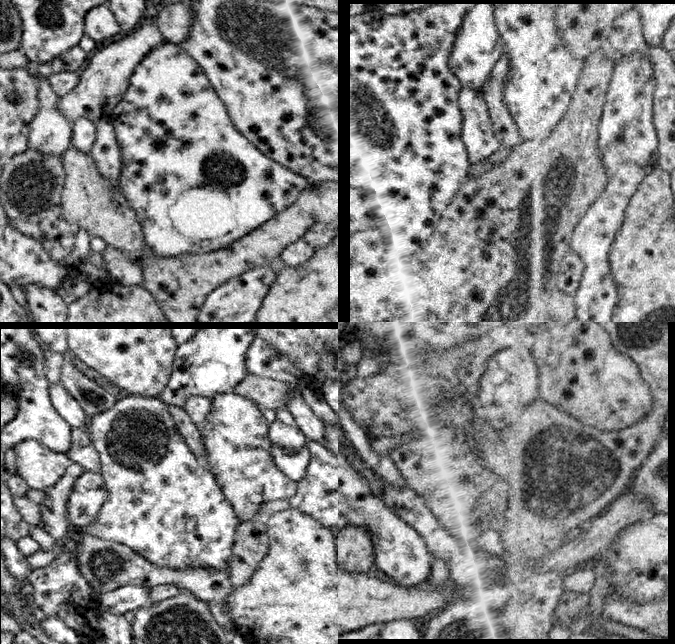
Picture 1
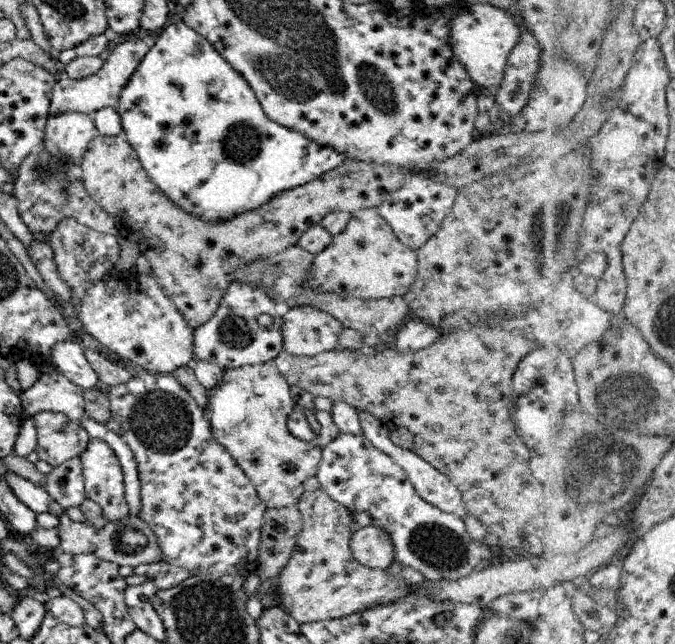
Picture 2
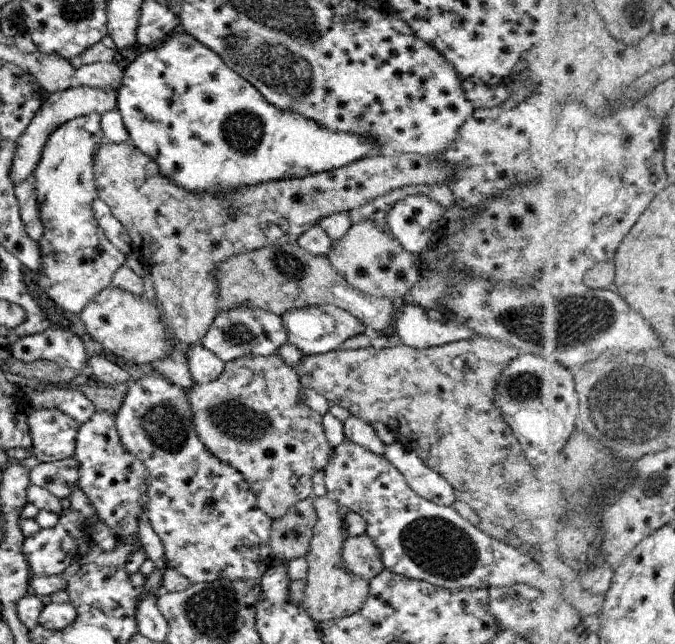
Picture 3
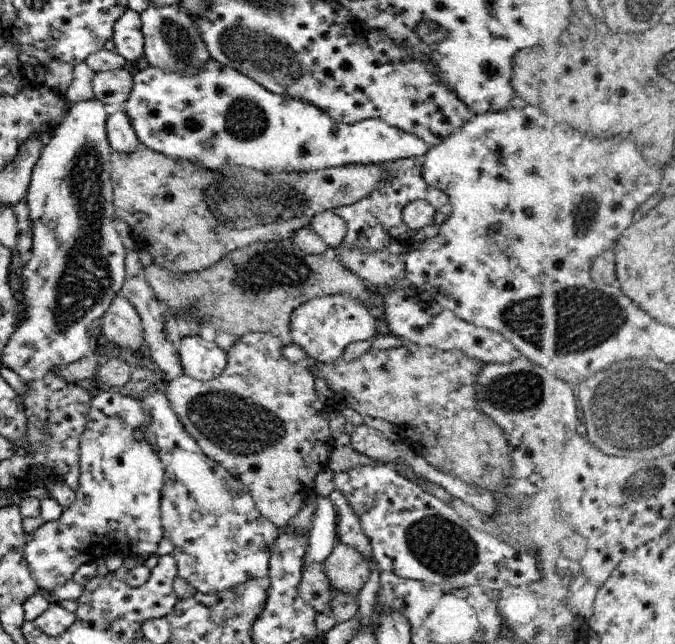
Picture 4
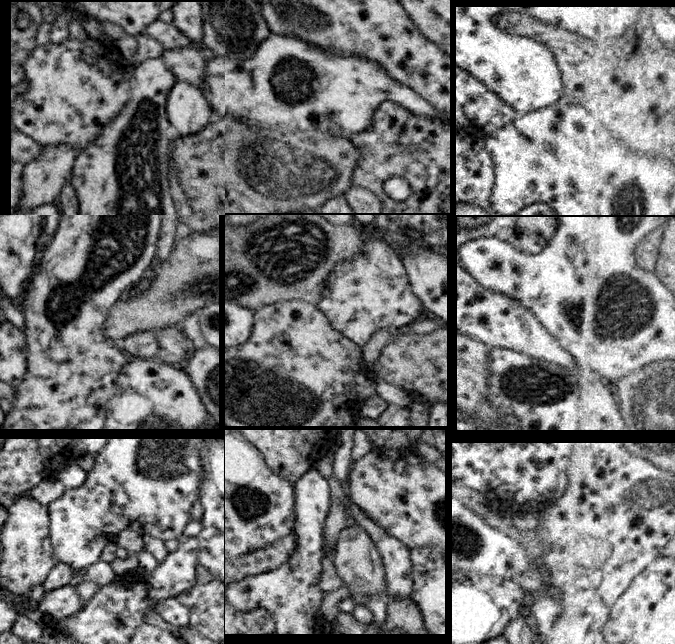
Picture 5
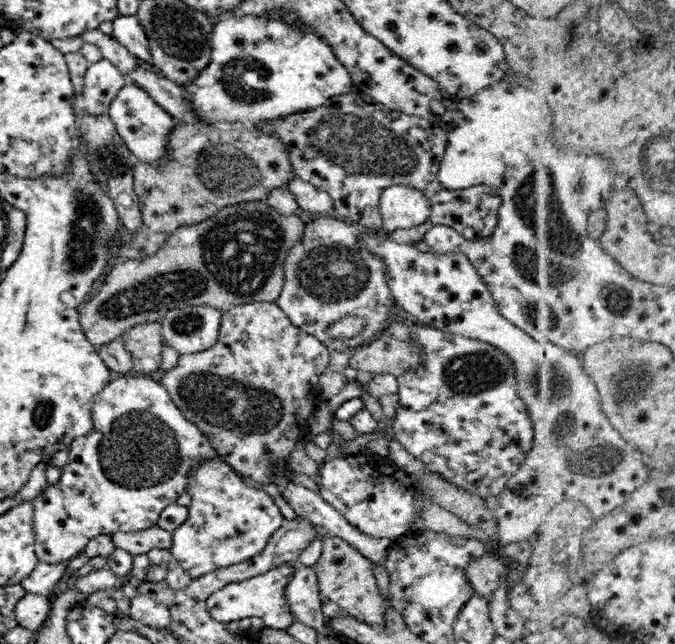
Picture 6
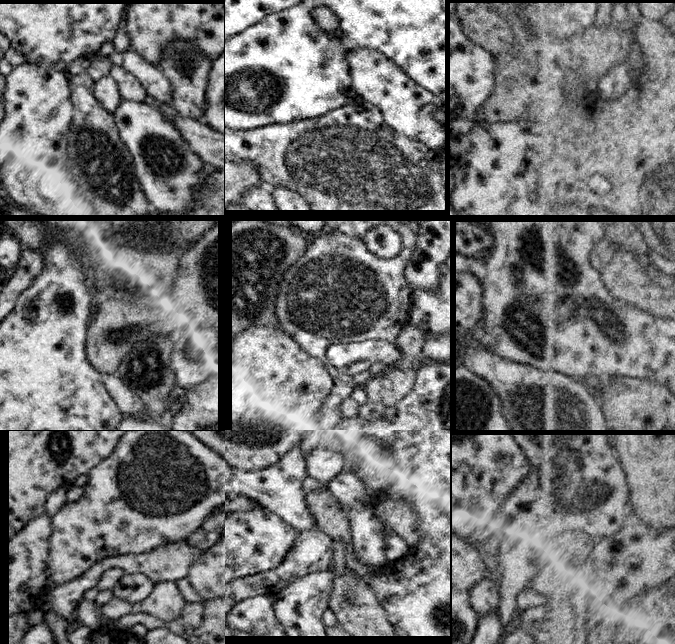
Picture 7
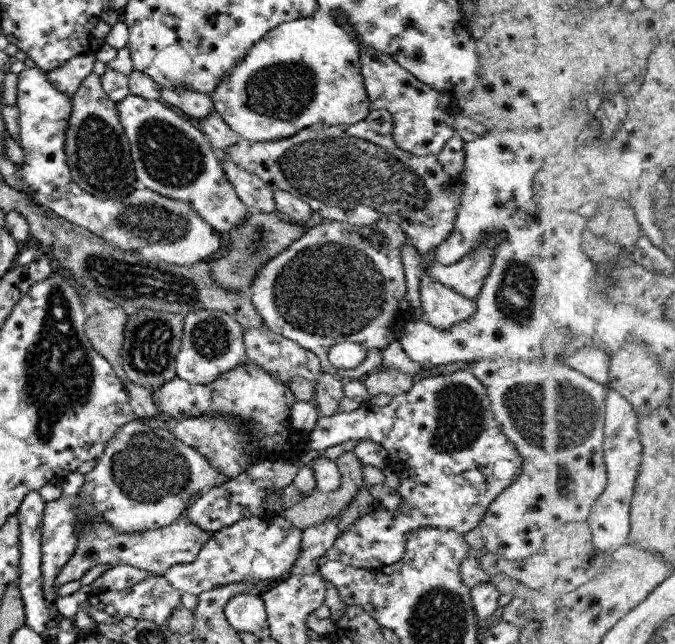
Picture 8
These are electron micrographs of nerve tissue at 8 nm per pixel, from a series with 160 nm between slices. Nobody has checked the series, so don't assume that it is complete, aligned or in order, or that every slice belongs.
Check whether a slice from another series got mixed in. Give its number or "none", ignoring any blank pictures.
none

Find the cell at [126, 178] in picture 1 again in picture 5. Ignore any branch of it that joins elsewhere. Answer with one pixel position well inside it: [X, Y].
[289, 85]

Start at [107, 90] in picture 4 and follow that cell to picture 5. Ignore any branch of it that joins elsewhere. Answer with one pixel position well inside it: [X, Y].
[186, 63]

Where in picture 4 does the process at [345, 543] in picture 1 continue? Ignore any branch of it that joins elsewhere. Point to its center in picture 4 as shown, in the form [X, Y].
[347, 572]

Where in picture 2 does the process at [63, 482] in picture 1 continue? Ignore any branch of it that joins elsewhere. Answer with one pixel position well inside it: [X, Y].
[65, 485]

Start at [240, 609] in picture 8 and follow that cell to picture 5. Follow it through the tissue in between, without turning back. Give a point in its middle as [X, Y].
[290, 595]

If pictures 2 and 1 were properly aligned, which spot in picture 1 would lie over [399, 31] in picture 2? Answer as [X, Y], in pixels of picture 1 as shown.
[387, 44]

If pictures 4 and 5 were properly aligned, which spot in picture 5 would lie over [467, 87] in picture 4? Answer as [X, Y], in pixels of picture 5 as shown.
[516, 79]

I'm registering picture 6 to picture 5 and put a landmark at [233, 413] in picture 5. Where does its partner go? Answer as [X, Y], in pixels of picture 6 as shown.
[203, 419]

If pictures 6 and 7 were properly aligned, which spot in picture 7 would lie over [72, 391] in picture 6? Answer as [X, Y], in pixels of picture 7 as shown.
[76, 424]

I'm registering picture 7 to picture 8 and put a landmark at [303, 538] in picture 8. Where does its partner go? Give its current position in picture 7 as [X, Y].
[307, 534]

